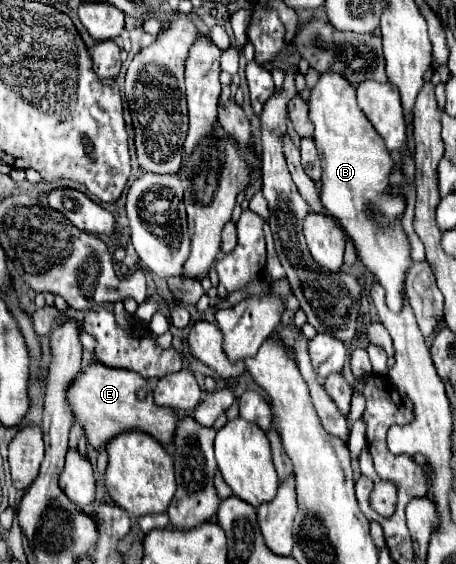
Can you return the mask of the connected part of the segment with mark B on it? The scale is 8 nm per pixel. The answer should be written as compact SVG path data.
M324 72L310 94L310 120L314 124L316 150L322 162L320 200L352 240L358 260L386 292L386 306L400 312L406 300L406 276L412 268L410 238L396 222L406 212L404 196L392 194L390 172L394 160L376 134L370 120L356 104L356 90L334 72Z

